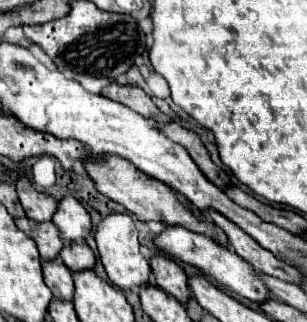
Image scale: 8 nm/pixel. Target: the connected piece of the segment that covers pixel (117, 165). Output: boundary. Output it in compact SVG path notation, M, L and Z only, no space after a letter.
M102 153L102 155L94 155L92 159L86 159L84 167L86 167L90 179L94 181L94 187L98 189L98 193L102 193L108 199L124 205L130 213L134 213L138 217L138 221L158 221L158 223L164 223L164 225L170 225L170 227L180 225L188 231L210 237L218 245L224 245L224 247L230 245L226 233L218 225L214 225L214 221L210 217L202 217L202 219L196 217L178 197L174 197L172 189L168 189L160 181L148 177L146 173L138 171L130 161L126 161L118 155L112 155L112 153Z

